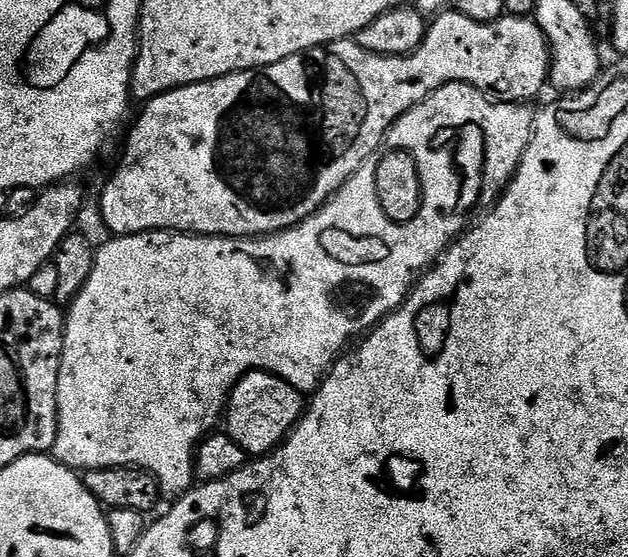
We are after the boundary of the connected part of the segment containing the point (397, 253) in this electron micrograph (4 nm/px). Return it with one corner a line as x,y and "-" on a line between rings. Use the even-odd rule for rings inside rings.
449,83
437,92
430,93
420,105
410,109
404,117
400,117
395,122
395,126
385,138
386,148
392,149
403,145
403,149
415,149
415,153
419,153
419,161
423,161
423,177
427,177
427,209
423,209
423,217
419,217
419,221
415,221
411,229
395,229
395,225
389,223
385,211
381,211
381,203
377,203
375,185
371,185
373,164
368,163
361,166
314,217
308,218
300,225
295,225
292,229
272,233
270,237
234,239
156,231
135,233
132,237
112,236
108,245
98,246
95,249
93,271
65,313
63,355
60,358
57,383
59,426
53,450
55,460
66,465
68,469
76,471
142,469
144,473
150,473
159,482
159,488
164,494
186,493
197,481
195,451
199,448
200,441
218,426
215,424
218,421
220,424
235,385
246,373
256,371
271,373
274,377
285,379
304,395
314,394
323,378
330,373
332,366
344,356
348,348
346,345
351,340
354,342
362,338
396,309
403,308
407,298
411,296
412,289
418,286
421,275
426,274
452,244
467,232
472,224
471,209
477,208
478,205
483,211
495,208
495,202
503,196
519,169
519,164
527,154
527,144
531,141
531,132
535,130
537,116
536,110
531,108
532,106
527,103
496,103
488,99
482,89
475,89
465,83

